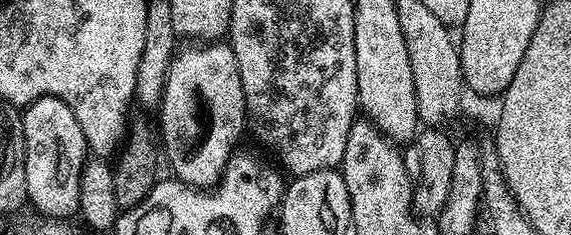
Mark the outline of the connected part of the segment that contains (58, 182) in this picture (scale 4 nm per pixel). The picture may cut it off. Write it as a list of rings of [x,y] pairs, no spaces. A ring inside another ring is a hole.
[[[38,97],[22,110],[25,135],[27,200],[51,219],[71,219],[79,212],[81,171],[89,160],[87,140],[77,115],[56,97]]]

